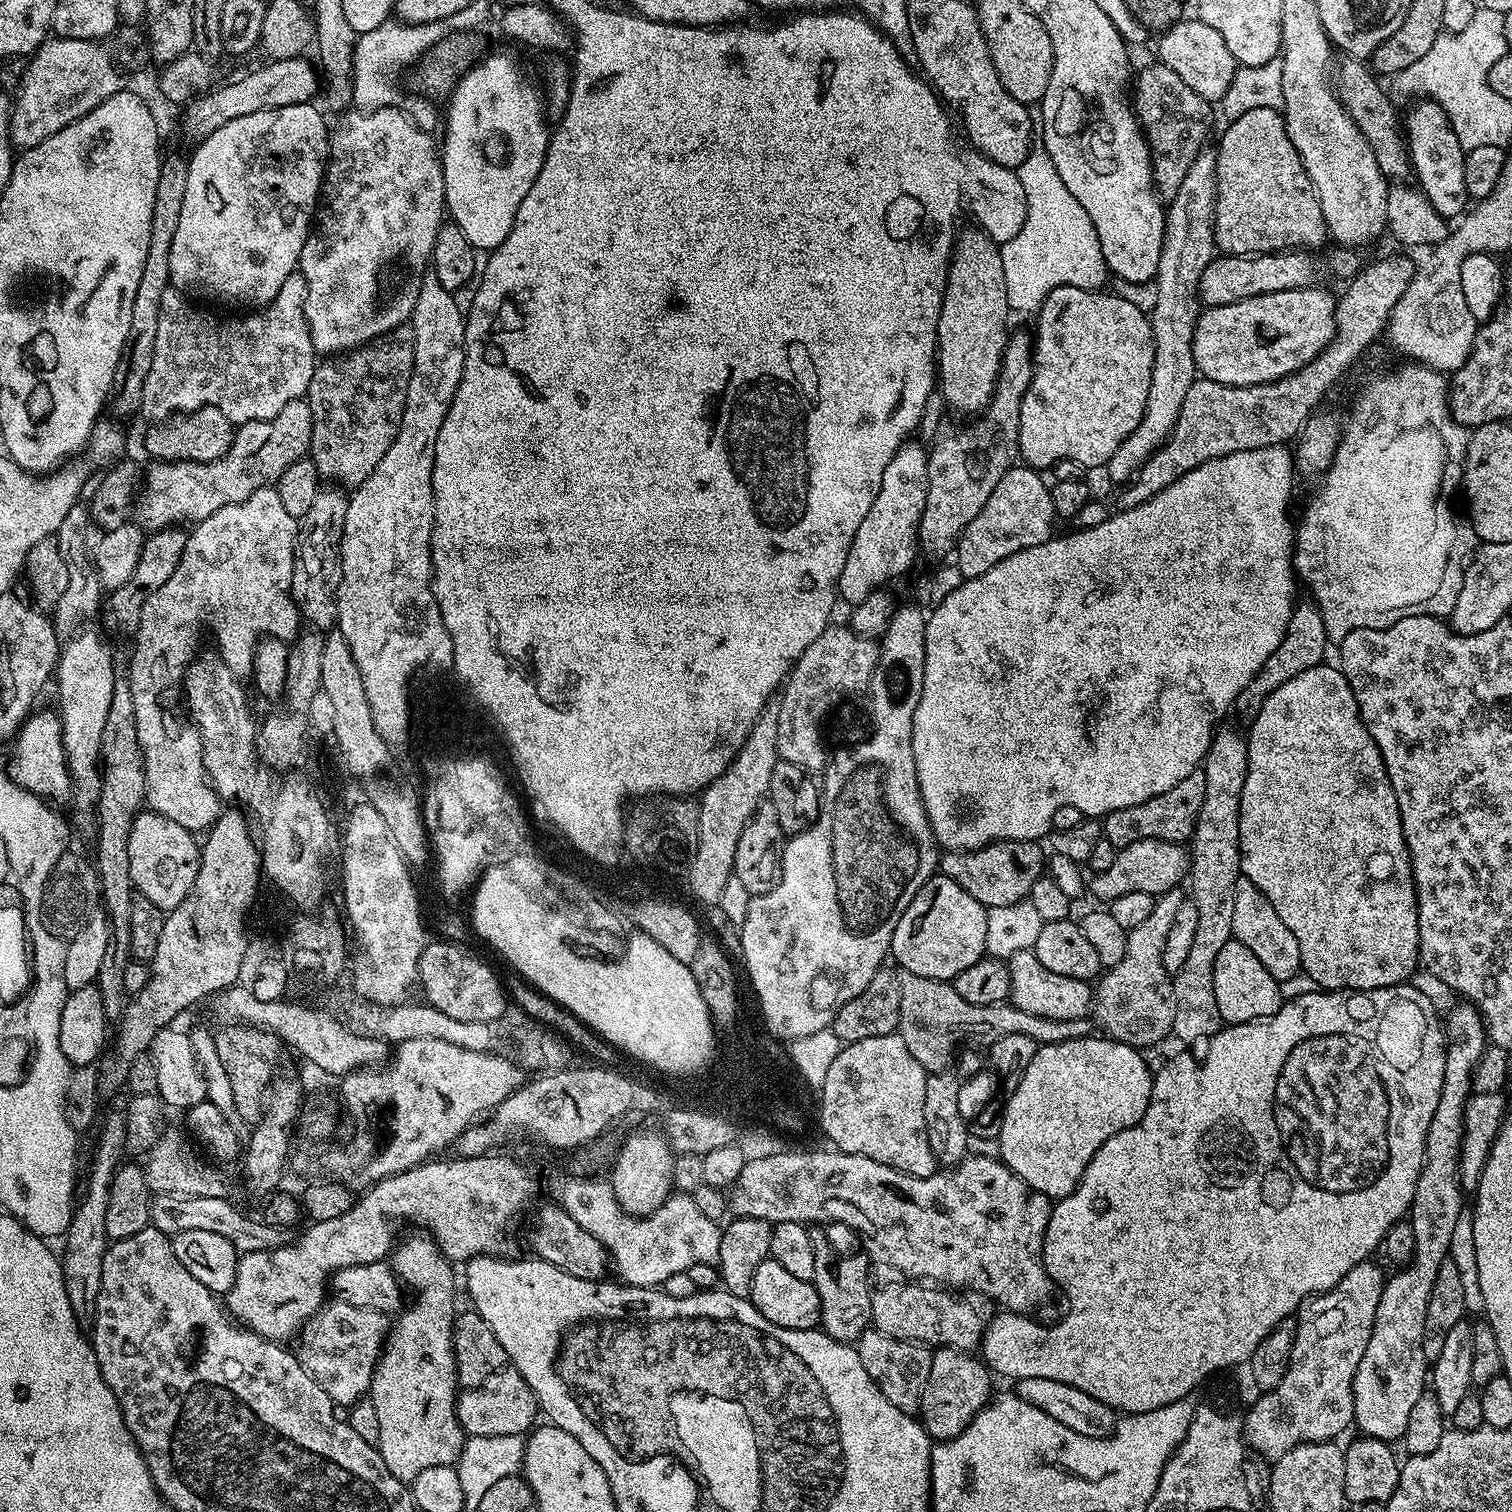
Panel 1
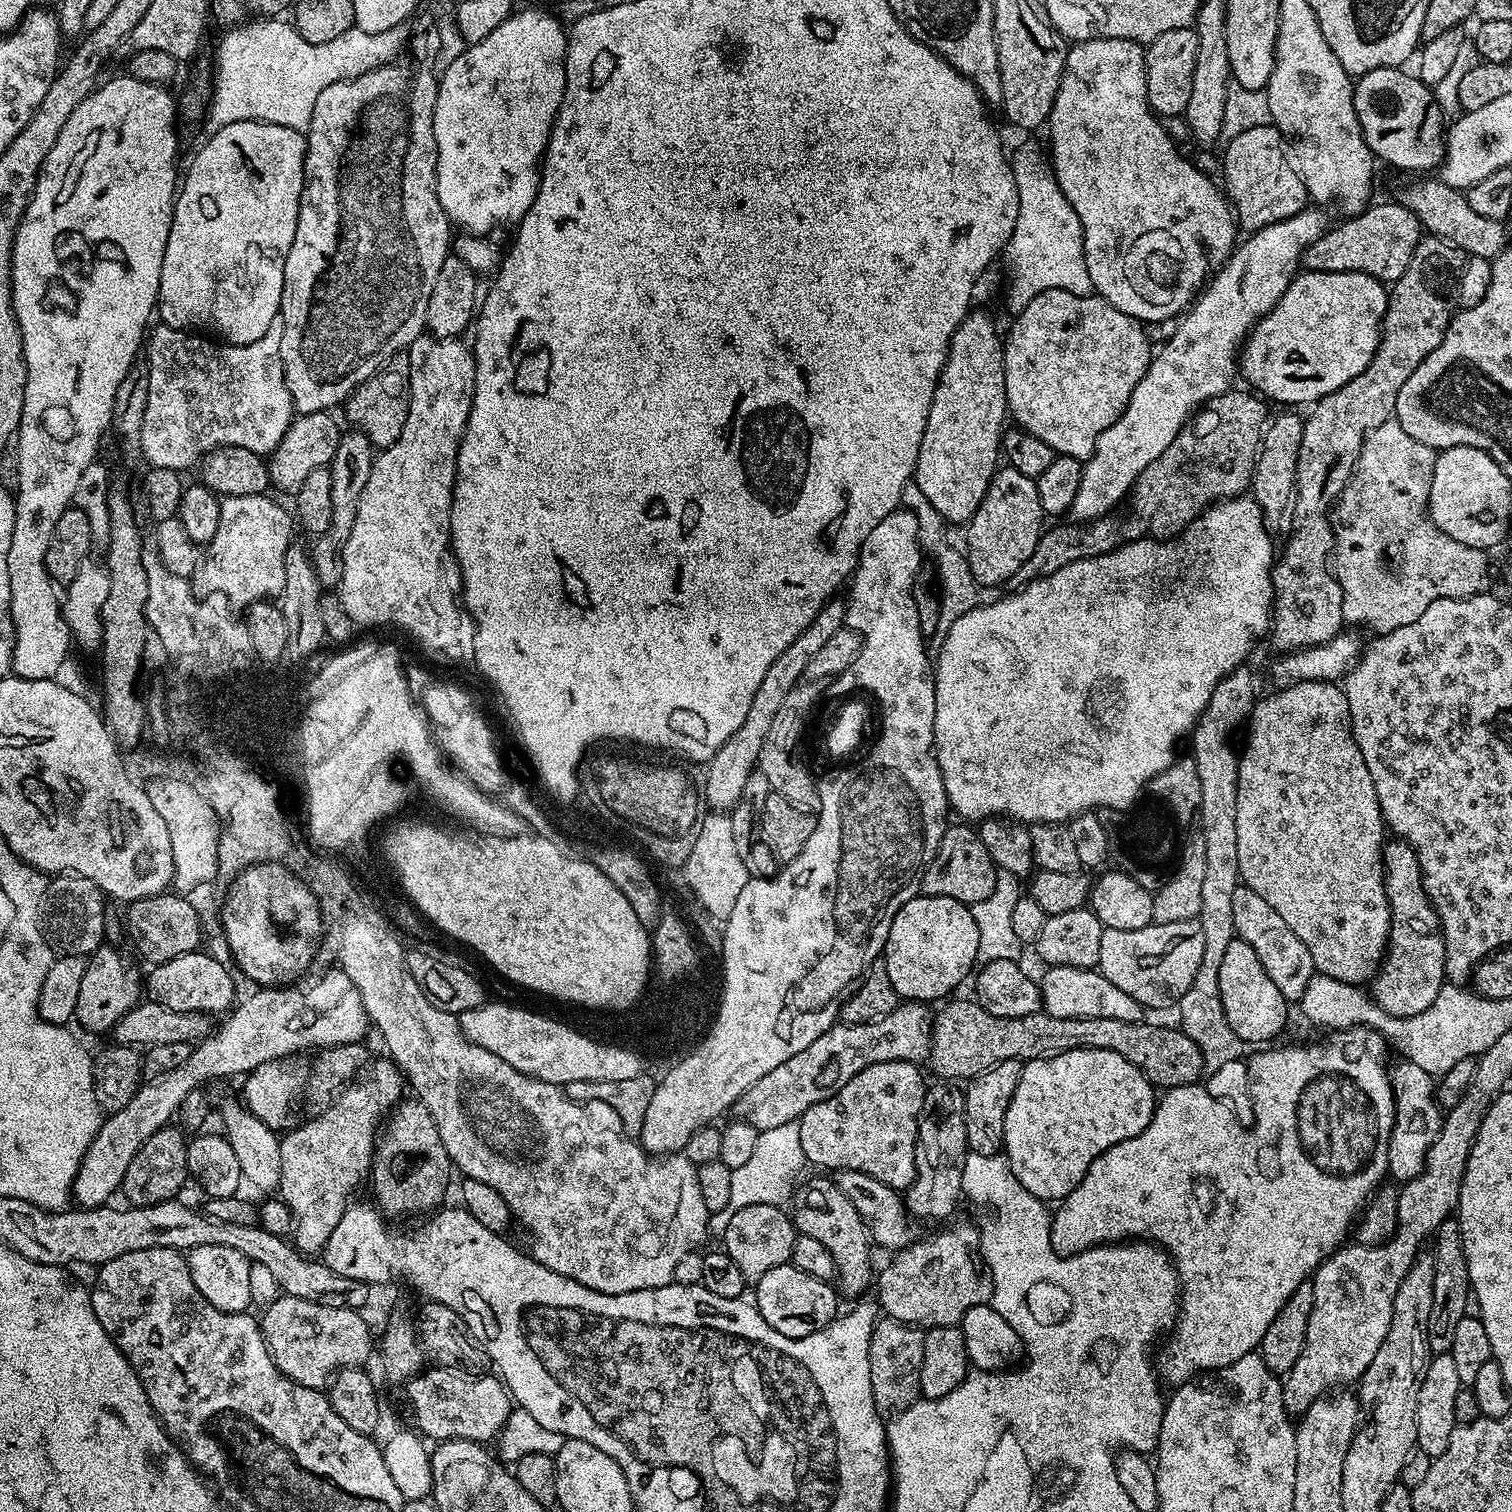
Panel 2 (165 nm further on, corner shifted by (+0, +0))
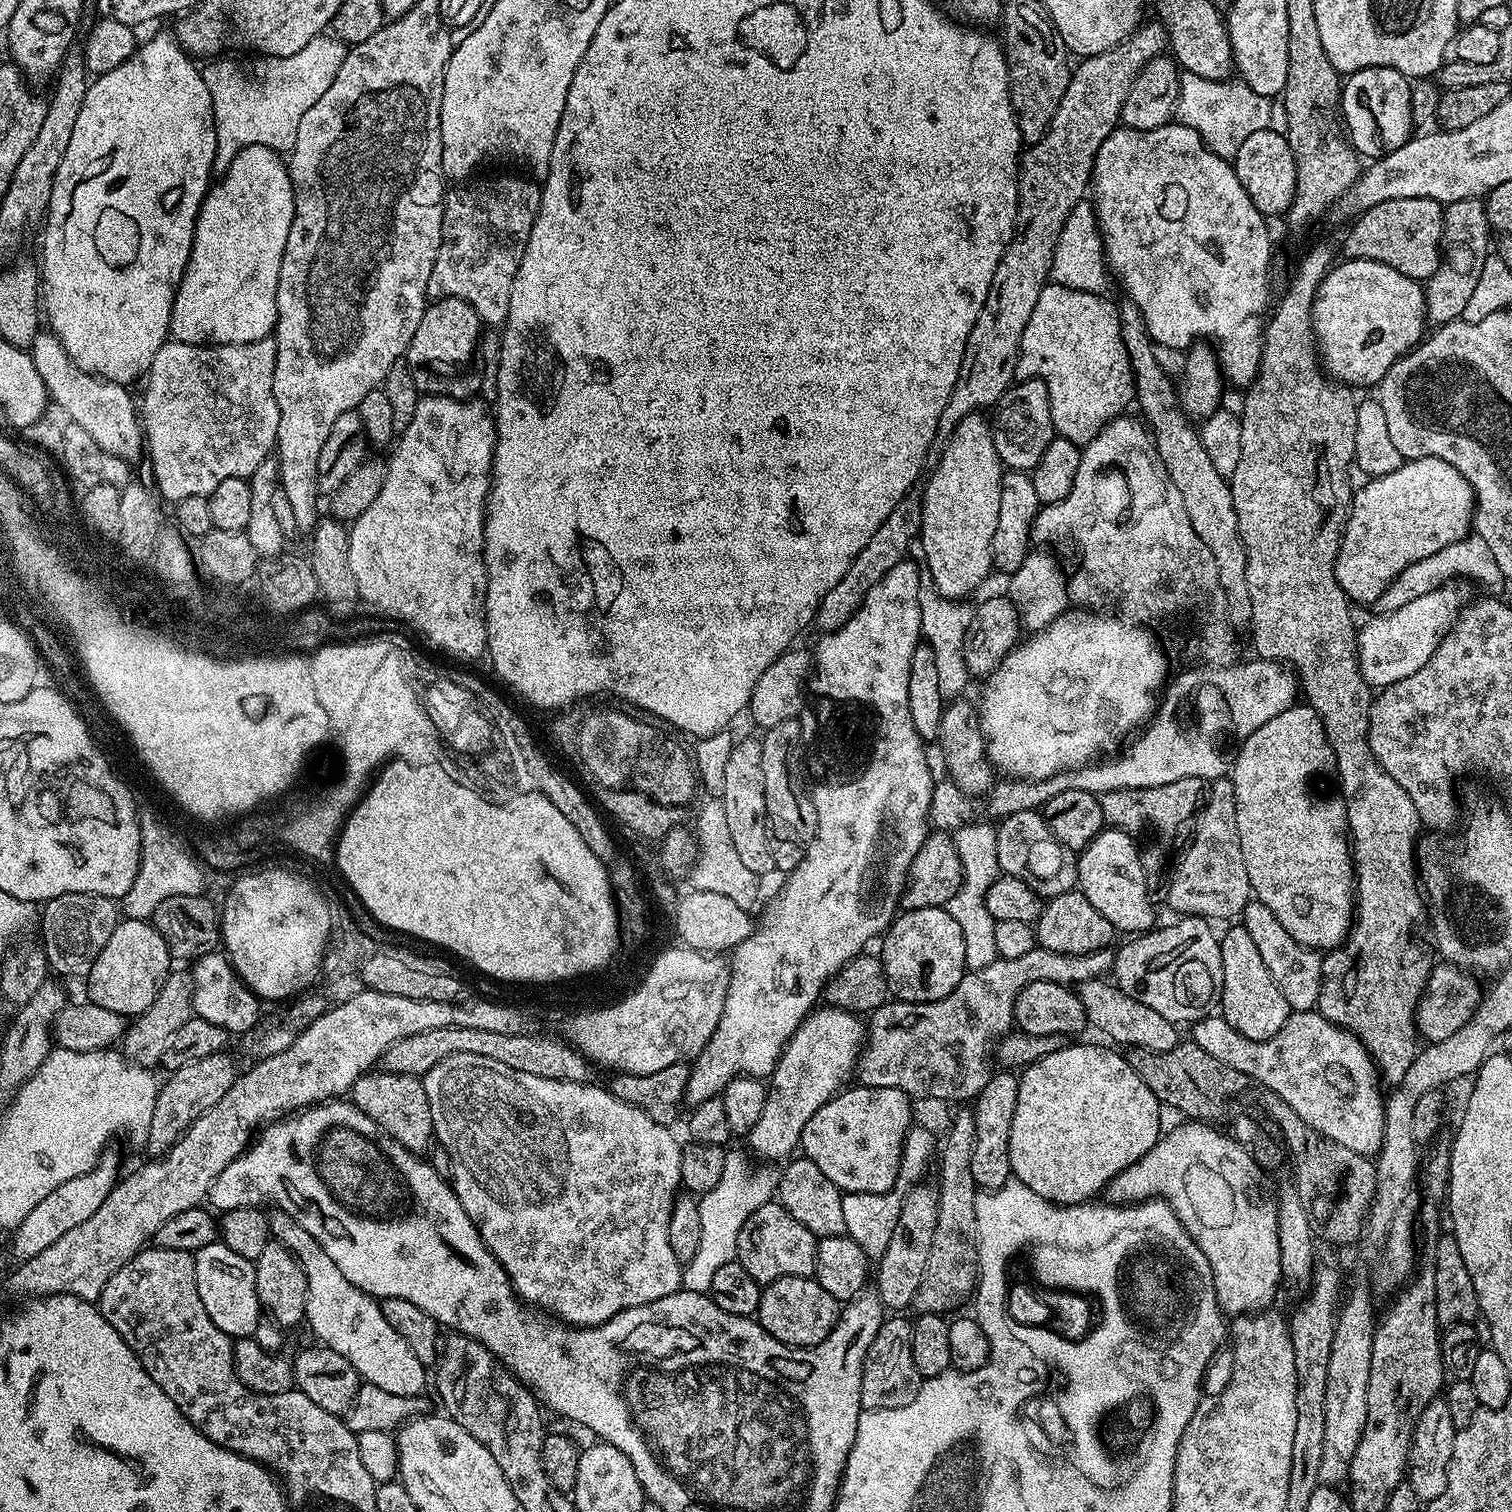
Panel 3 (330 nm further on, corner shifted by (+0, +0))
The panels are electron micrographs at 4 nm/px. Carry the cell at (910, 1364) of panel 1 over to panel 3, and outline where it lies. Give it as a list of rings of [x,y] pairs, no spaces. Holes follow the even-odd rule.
[[[892,1314],[885,1319],[884,1325],[878,1330],[878,1334],[874,1334],[874,1342],[870,1342],[870,1350],[866,1354],[866,1362],[862,1366],[862,1386],[860,1387],[860,1407],[867,1410],[873,1408],[874,1410],[894,1410],[906,1406],[906,1402],[914,1402],[914,1398],[920,1389],[920,1381],[922,1379],[918,1366],[914,1366],[914,1350],[910,1350],[910,1338],[912,1337],[912,1320],[906,1318],[903,1320],[903,1315]]]

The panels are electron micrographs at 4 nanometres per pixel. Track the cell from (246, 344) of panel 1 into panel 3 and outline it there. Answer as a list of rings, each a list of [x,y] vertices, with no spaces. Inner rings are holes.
[[[275,335],[262,338],[258,342],[250,342],[249,344],[214,344],[211,346],[205,346],[202,344],[184,344],[181,340],[169,339],[158,350],[158,354],[154,354],[154,362],[148,367],[146,373],[146,381],[148,385],[144,388],[144,408],[142,404],[142,427],[143,427],[143,439],[146,441],[146,454],[147,457],[152,458],[152,476],[156,479],[154,483],[155,489],[158,491],[158,496],[161,501],[175,502],[182,498],[194,498],[195,496],[211,496],[214,490],[218,490],[218,485],[221,482],[226,482],[226,478],[250,478],[254,474],[254,470],[258,470],[258,466],[262,466],[262,462],[269,459],[273,455],[276,447],[276,435],[278,434],[278,402],[274,398],[274,362],[276,361],[276,338]]]

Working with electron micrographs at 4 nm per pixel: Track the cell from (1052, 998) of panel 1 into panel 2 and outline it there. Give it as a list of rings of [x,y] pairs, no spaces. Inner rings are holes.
[[[1070,966],[1049,967],[1044,977],[1039,977],[1040,1002],[1043,1011],[1054,1018],[1118,1018],[1118,1022],[1141,1023],[1146,1009],[1130,994],[1118,990],[1099,970],[1071,968]]]

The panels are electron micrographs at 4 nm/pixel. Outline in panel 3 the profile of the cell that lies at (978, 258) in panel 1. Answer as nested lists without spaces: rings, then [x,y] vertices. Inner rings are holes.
[[[973,414],[962,418],[962,422],[958,422],[958,426],[952,431],[952,435],[947,437],[944,453],[940,456],[940,461],[936,464],[936,469],[932,472],[932,477],[928,480],[924,492],[920,496],[920,509],[922,510],[922,522],[920,523],[920,534],[918,537],[918,548],[924,551],[923,563],[933,576],[933,584],[940,592],[941,596],[954,601],[963,601],[964,596],[968,596],[988,575],[993,575],[994,565],[992,562],[992,543],[994,542],[994,530],[998,530],[998,505],[1002,503],[1002,478],[1005,469],[1000,463],[998,454],[994,450],[994,438],[992,437],[992,429],[987,419],[983,420],[983,415]]]

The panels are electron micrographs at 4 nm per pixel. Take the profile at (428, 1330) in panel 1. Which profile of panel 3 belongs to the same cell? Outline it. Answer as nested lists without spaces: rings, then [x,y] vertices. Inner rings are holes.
[[[369,1070],[354,1082],[351,1103],[370,1117],[390,1138],[402,1142],[408,1152],[424,1154],[433,1147],[434,1133],[430,1118],[430,1102],[423,1083],[415,1076],[403,1076],[383,1070]]]

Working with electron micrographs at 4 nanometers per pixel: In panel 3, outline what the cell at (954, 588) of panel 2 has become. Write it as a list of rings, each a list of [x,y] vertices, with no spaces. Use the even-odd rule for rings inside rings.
[[[926,566],[921,567],[918,586],[921,637],[934,650],[937,659],[938,686],[945,700],[959,697],[968,683],[968,667],[965,660],[965,638],[972,621],[971,607],[967,603],[946,599],[933,584],[933,576]]]

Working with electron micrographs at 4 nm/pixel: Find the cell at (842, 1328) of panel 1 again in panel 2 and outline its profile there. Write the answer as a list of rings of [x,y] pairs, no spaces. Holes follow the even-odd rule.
[[[816,1175],[820,1176],[806,1181],[801,1188],[797,1187],[792,1193],[790,1208],[794,1213],[796,1231],[801,1236],[815,1238],[817,1242],[822,1242],[822,1246],[826,1246],[826,1250],[830,1250],[830,1258],[834,1258],[836,1263],[838,1288],[843,1295],[845,1292],[848,1296],[856,1296],[855,1298],[863,1297],[867,1293],[864,1291],[867,1288],[869,1291],[874,1284],[874,1241],[868,1233],[868,1224],[858,1214],[858,1210],[854,1210],[854,1202],[850,1202],[846,1194],[842,1194],[835,1179],[828,1177],[827,1180],[824,1177],[827,1175]]]

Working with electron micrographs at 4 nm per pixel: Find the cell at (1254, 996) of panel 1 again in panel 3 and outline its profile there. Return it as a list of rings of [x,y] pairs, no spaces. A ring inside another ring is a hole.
[[[1242,926],[1226,929],[1219,941],[1222,950],[1222,994],[1218,1008],[1224,1020],[1230,1022],[1238,1034],[1251,1040],[1274,1038],[1274,1034],[1282,1030],[1290,1011],[1286,998],[1282,998],[1282,990],[1278,990],[1274,978],[1270,978],[1270,970],[1266,970],[1254,941]]]

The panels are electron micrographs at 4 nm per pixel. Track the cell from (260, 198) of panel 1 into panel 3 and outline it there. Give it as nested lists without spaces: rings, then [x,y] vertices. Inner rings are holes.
[[[250,145],[223,172],[224,180],[209,187],[200,207],[190,258],[174,298],[170,336],[184,344],[249,344],[276,331],[278,274],[296,213],[288,165],[280,152]]]

